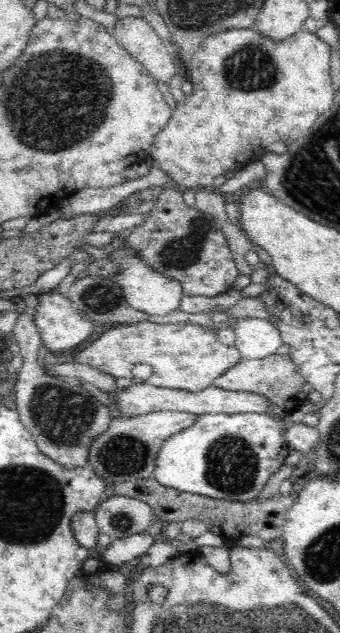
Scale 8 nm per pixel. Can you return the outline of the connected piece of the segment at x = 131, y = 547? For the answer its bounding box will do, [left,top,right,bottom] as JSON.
[102,531,157,567]

